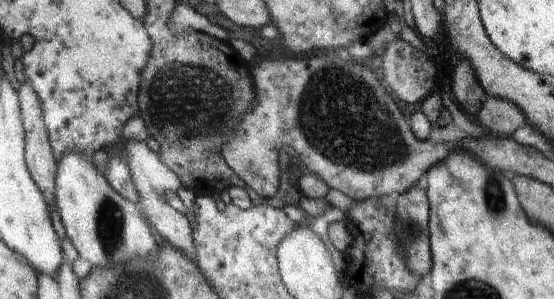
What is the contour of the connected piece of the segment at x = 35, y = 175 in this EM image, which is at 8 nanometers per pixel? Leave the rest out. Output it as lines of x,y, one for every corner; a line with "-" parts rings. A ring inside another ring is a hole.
26,83
21,84
19,91
19,107
21,107
21,121
24,131
24,154
27,167
33,181
41,190
48,205
56,203
55,184
58,170
54,158
48,133
41,119
40,105
31,89

